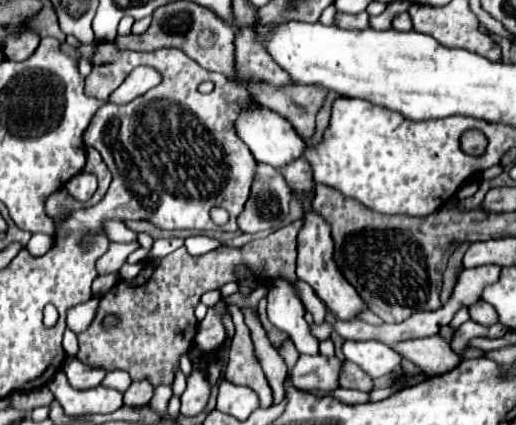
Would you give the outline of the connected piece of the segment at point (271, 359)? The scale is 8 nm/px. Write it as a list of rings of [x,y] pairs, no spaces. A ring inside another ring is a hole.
[[[244,312],[244,318],[246,318],[246,324],[250,326],[252,330],[252,340],[254,340],[254,348],[256,348],[256,356],[262,364],[262,370],[268,378],[268,384],[272,388],[272,406],[274,404],[280,404],[282,398],[284,398],[284,378],[286,378],[286,364],[282,362],[278,350],[272,346],[272,342],[268,340],[264,328],[260,322],[256,322],[256,318],[252,316],[252,312]]]

